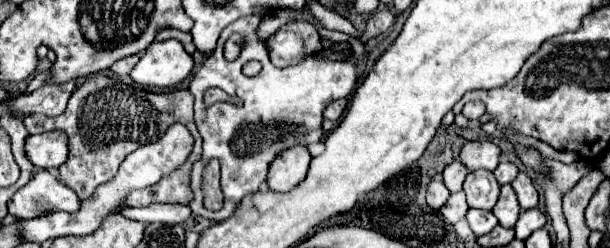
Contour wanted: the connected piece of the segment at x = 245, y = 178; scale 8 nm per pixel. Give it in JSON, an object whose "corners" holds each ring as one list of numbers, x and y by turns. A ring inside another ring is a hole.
{"corners":[[246,16,236,20,236,24,224,28,216,50,204,60,204,64,190,82,190,92,194,96,194,120,204,140,202,160,194,162,190,174,190,188,194,192,194,200,190,202,190,208,192,214,204,216,214,222,228,218,246,194,260,190,260,184,266,180,268,166,274,160,274,156,280,154,280,150,286,150,294,144,308,146,312,142,320,142,324,136,322,110,330,104,330,100,334,102,338,98,348,98,356,88,356,64,352,62,326,62,326,60,318,60,316,56,310,56,302,60,298,66,274,68,268,58,268,50,264,42,256,38,258,24,260,24,260,16],[232,34,242,34,244,46,240,56,234,62,228,62,224,58,224,42],[248,60,258,60,262,64,260,74,256,74,254,78,242,74,242,66],[208,88,222,88,230,96,228,102,216,102,212,106,206,106,204,92],[250,124,262,126,262,134,266,134,266,140,262,142,260,150,250,150],[210,158,218,158,222,170,220,186,224,192,224,206,218,212,210,212,202,204,200,178,204,164]]}

